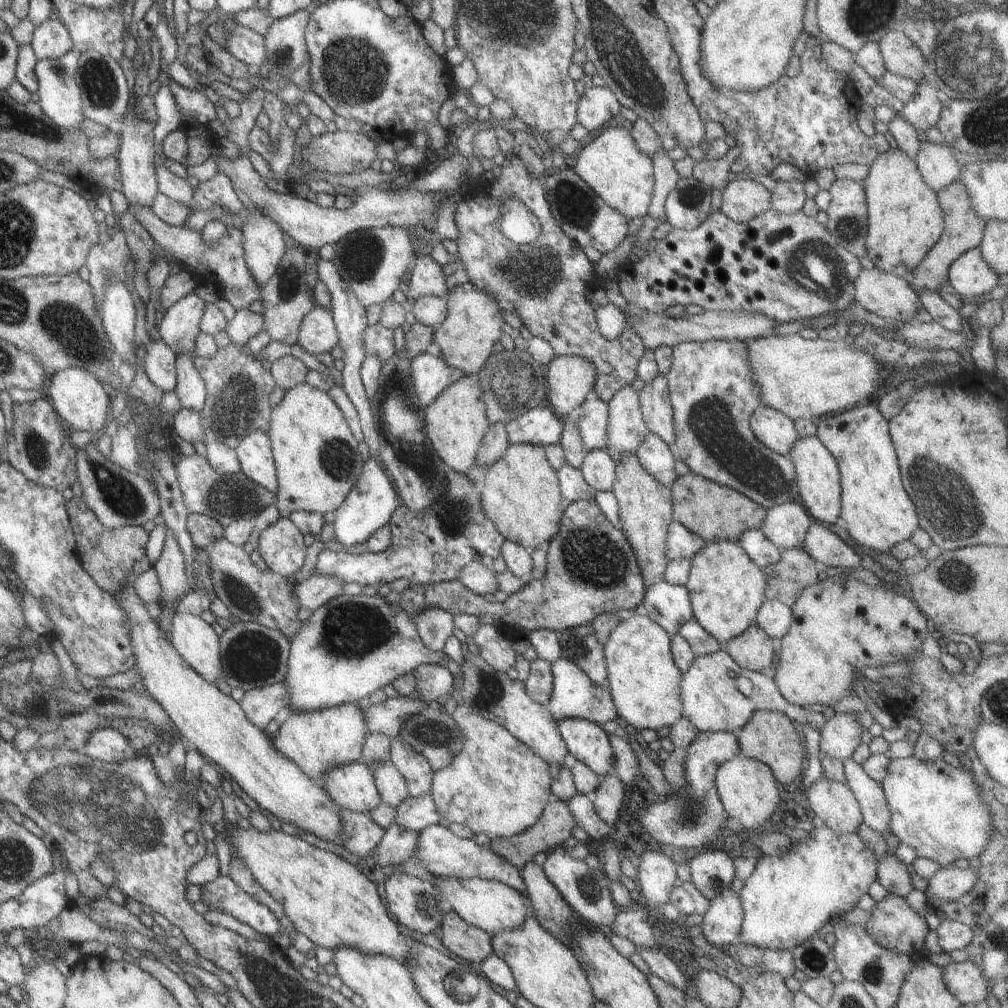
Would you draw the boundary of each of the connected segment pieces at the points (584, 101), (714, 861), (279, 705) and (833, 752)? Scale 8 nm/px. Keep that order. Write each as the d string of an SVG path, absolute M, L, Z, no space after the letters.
M592 86L585 89L578 98L575 122L591 132L595 128L601 128L619 114L619 106L612 90L605 86Z
M704 849L685 863L689 881L708 901L729 887L734 877L732 859L720 849Z
M283 681L245 691L238 705L247 720L260 729L288 706L288 692Z
M835 712L826 719L819 730L819 753L825 753L834 761L843 762L850 758L855 747L860 744L859 736L864 729L853 713L855 712Z

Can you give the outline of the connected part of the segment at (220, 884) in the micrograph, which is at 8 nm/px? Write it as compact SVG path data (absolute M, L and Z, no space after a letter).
M217 875L201 885L200 901L208 910L219 910L249 925L260 935L277 933L278 918L266 907L245 894L228 876Z

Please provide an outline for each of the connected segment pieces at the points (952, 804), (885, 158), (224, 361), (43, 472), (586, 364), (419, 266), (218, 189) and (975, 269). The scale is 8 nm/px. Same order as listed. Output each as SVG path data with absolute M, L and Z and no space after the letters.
M912 756L891 759L886 768L885 776L880 785L887 803L890 819L888 828L899 839L899 843L907 844L915 850L917 857L929 858L939 864L948 866L958 858L978 857L986 847L992 831L998 828L992 826L990 808L979 797L980 785L975 780L972 770L947 764L943 759L920 761Z
M897 147L878 154L861 183L866 200L866 257L879 270L903 277L923 260L942 233L944 214L936 192L923 182L914 159Z
M231 343L225 347L217 347L211 358L193 357L192 361L206 390L200 413L210 428L213 439L233 449L249 433L266 432L272 410L267 398L275 384L270 372L263 369L259 358L250 354L245 356L241 346Z
M35 399L22 403L12 403L13 415L11 430L6 434L6 460L15 470L25 478L42 487L49 487L59 491L70 488L76 481L75 453L76 447L69 441L67 428L60 421L52 404L47 399Z
M555 355L546 366L545 380L546 386L545 404L559 416L565 418L570 410L576 409L587 396L588 392L594 388L596 381L596 370L592 362L586 361L584 358L571 355Z
M420 253L417 254L414 262L402 286L406 298L413 301L423 295L443 296L447 292L445 285L447 276L441 271L441 266L429 255Z
M162 164L154 166L154 173L158 192L193 211L220 206L236 213L244 208L223 173L215 173L208 180L198 182L197 187L189 185L186 179L177 177Z
M978 246L960 254L950 265L946 281L961 298L983 294L996 286L998 274L983 260Z

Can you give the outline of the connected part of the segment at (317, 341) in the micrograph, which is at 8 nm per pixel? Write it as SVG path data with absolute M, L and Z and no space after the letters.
M313 305L301 319L296 332L296 344L310 355L330 352L338 344L336 330L330 316L330 310Z

